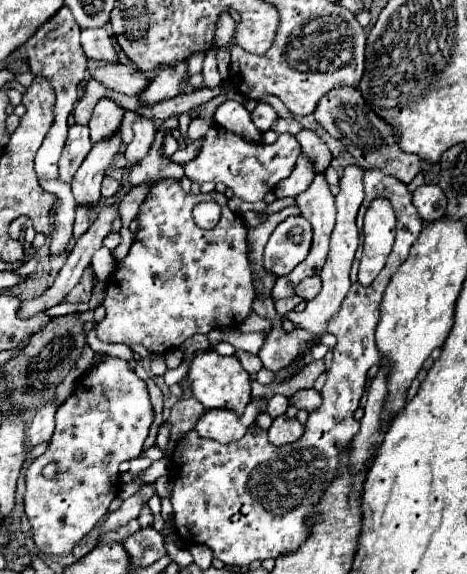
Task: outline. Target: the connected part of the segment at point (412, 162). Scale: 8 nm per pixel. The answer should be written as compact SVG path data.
M342 86L324 94L314 112L316 122L336 140L340 140L348 152L358 160L360 168L378 168L388 176L398 178L404 184L410 184L412 178L420 172L422 160L416 154L404 154L398 146L398 140L392 132L392 126L378 118L360 96L358 88Z

